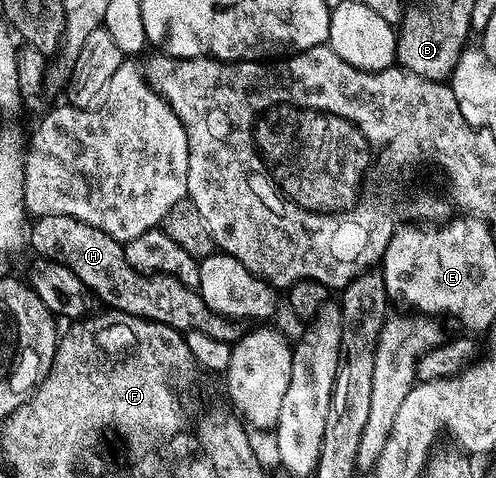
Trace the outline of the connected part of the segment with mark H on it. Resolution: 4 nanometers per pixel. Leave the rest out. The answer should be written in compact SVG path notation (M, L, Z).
M41 216L29 228L29 248L36 252L36 257L52 260L77 274L88 293L99 300L104 300L108 309L116 312L128 312L130 316L140 316L142 320L152 320L165 326L173 326L181 333L204 332L217 342L225 342L232 346L245 335L245 328L240 321L222 316L205 303L194 287L185 285L175 276L157 276L144 274L131 268L123 253L123 244L114 240L105 230L97 230L97 226L89 226L72 216Z

